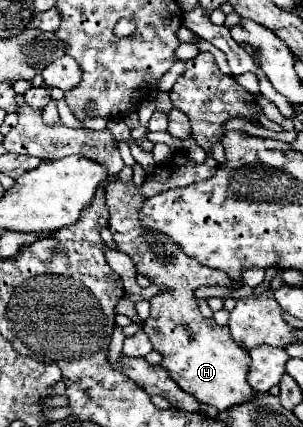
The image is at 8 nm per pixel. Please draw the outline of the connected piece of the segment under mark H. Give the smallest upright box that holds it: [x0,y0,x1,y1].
[106,151,254,411]

